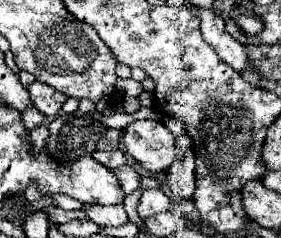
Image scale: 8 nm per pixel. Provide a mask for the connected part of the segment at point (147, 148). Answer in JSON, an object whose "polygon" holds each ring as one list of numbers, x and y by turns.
{"polygon":[[133,121,123,131,127,153,147,171,167,171,175,159,175,139,159,121]]}

